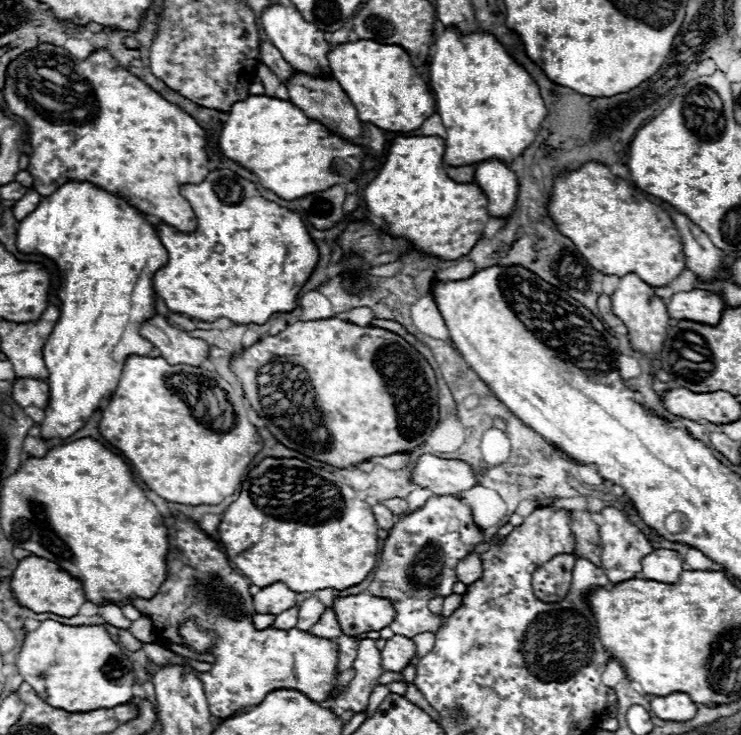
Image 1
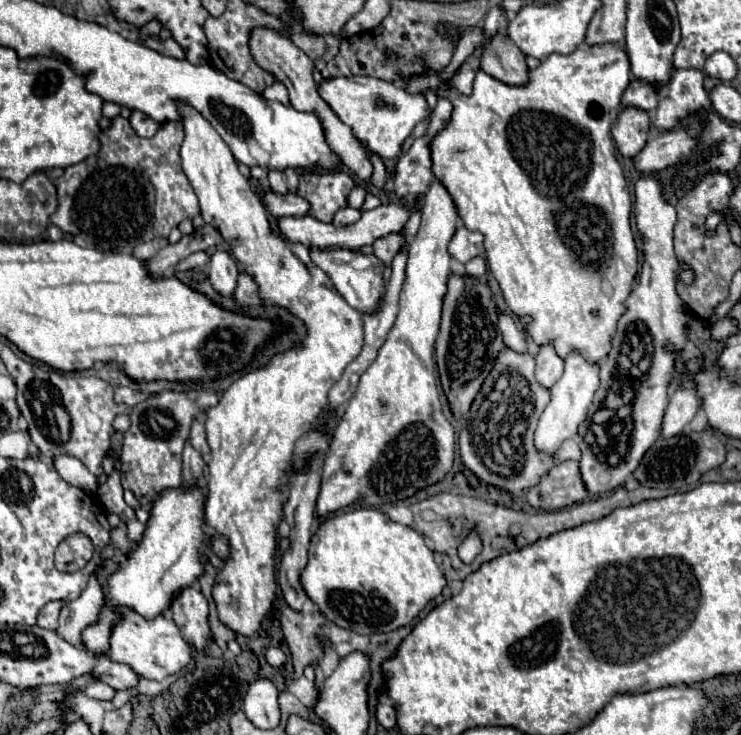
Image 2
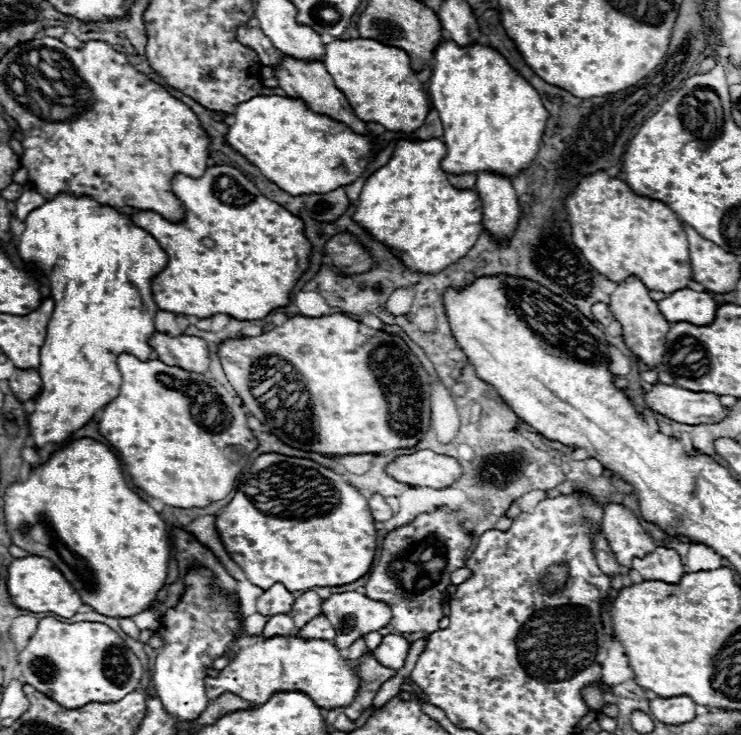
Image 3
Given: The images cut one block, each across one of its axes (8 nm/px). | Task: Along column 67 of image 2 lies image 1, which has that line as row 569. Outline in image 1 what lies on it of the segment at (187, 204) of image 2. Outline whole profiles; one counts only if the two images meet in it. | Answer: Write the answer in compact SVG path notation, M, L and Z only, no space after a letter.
M170 516L164 518L164 524L168 528L170 542L168 578L154 598L136 598L134 606L152 618L160 638L168 638L176 644L180 644L176 626L188 616L198 616L202 624L206 624L204 620L208 618L208 624L202 628L214 628L220 634L220 640L212 650L216 656L212 670L198 672L212 716L228 718L242 706L258 706L270 692L280 688L298 690L314 702L342 694L344 682L340 680L338 672L340 652L336 642L312 636L296 628L266 628L264 632L256 630L252 626L252 616L256 612L248 592L250 582L228 564L222 548L210 540L192 520L178 520L176 516Z

